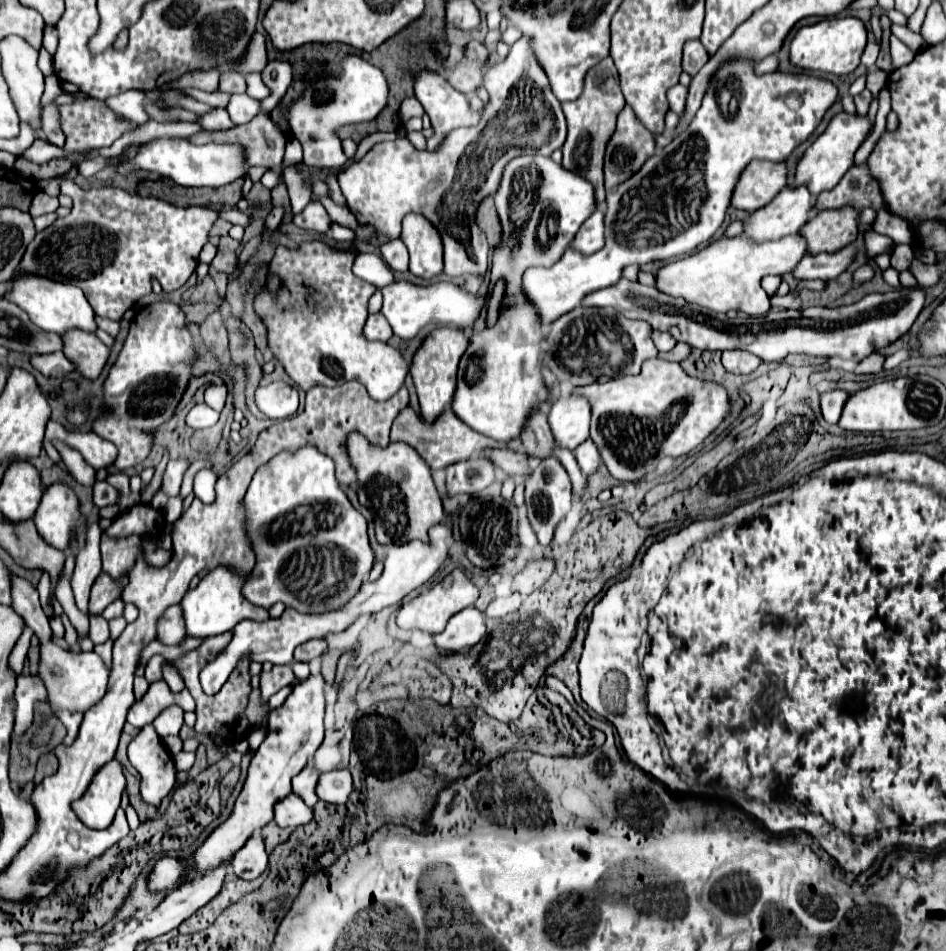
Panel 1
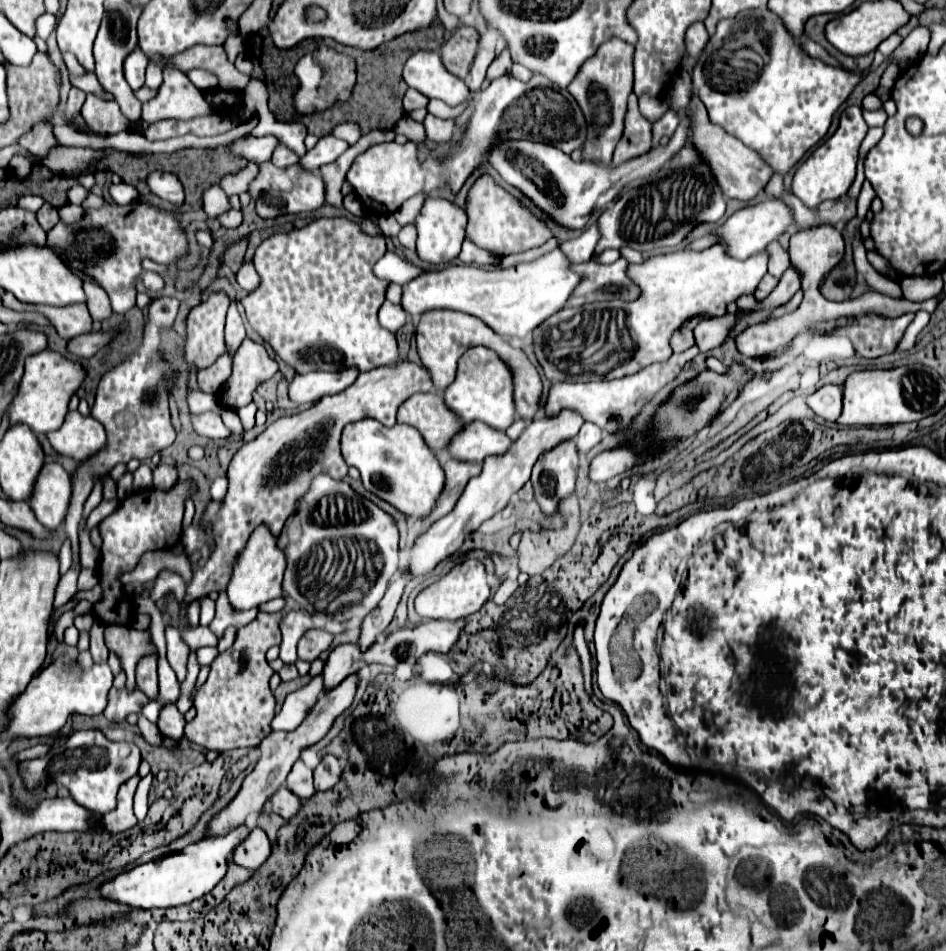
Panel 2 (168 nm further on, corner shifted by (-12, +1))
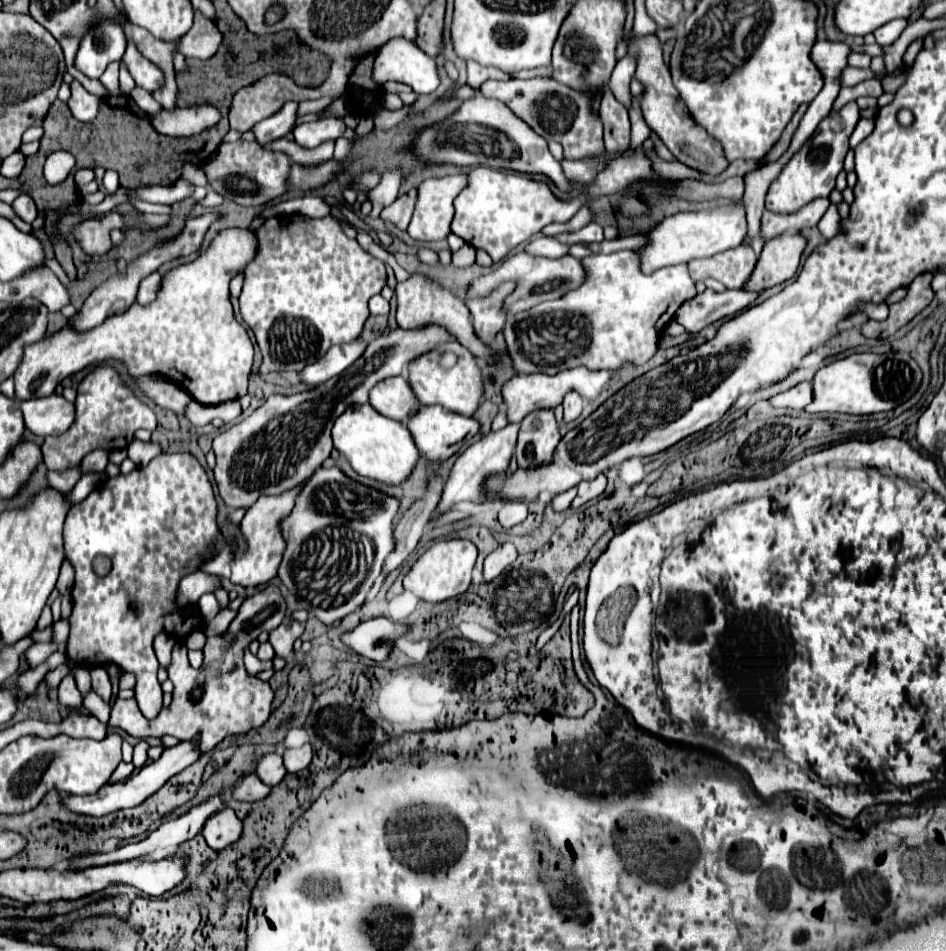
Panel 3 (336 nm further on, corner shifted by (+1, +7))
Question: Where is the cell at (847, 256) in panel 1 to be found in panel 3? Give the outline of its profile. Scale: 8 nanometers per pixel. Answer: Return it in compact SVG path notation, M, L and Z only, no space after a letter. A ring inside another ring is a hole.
M705 290L703 294L697 294L693 300L687 300L675 314L675 320L685 326L687 332L701 332L705 326L731 318L737 312L745 310L751 302L755 302L765 290L759 292L747 292L747 290L725 290L725 292L713 292Z

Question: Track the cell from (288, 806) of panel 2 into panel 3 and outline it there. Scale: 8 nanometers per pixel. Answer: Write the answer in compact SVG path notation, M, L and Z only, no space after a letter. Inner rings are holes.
M249 774L243 778L241 784L235 786L233 798L241 800L241 802L259 802L259 800L263 800L263 796L267 796L267 792L271 792L271 788L267 784L263 784L259 780L259 776Z

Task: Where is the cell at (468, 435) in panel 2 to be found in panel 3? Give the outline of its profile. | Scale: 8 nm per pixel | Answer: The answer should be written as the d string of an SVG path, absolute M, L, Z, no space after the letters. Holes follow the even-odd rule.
M421 406L419 412L407 420L407 428L413 434L419 452L429 460L447 460L461 449L463 442L473 440L481 432L479 422L475 418L447 412L439 406Z

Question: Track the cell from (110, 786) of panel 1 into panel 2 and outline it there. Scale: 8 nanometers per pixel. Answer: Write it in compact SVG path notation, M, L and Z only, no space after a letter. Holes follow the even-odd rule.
M80 730L72 732L64 744L54 746L44 758L18 762L18 774L22 776L28 794L36 792L42 784L48 784L52 780L68 788L72 798L80 806L96 814L108 814L110 810L116 808L116 792L120 784L138 772L138 764L140 764L140 750L136 744L110 742L98 730Z

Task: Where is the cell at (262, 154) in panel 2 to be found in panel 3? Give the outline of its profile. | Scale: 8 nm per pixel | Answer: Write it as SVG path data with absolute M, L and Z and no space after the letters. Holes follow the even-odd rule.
M287 102L275 116L265 118L263 122L255 124L253 134L257 144L267 146L269 142L283 138L295 124L295 112L297 112L297 104L295 102Z

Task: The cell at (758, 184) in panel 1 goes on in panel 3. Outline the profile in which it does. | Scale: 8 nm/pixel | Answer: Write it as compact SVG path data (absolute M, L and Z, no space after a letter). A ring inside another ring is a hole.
M655 34L631 40L629 52L637 56L635 78L645 86L645 92L641 96L641 110L647 126L661 138L661 142L681 164L709 176L719 176L721 172L725 172L729 168L729 160L723 156L723 146L719 144L719 140L709 136L705 128L699 128L699 124L695 124L691 112L687 112L687 106L683 104L683 100L679 100L677 88L671 82L671 72L663 62L661 44Z

